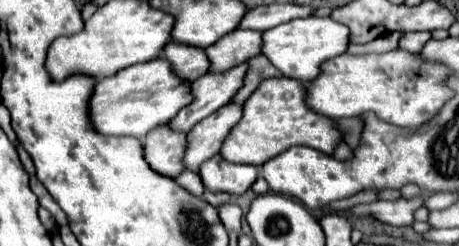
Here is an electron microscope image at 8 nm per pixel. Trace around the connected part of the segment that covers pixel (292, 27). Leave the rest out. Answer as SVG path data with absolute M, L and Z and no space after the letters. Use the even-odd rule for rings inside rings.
M306 17L306 19L292 19L278 27L264 31L262 41L262 55L282 71L284 77L312 81L320 73L320 63L332 57L338 57L348 47L348 27L342 23L332 21L330 17Z

